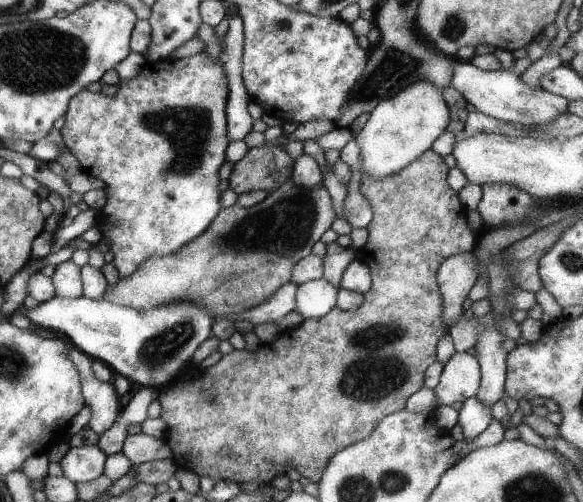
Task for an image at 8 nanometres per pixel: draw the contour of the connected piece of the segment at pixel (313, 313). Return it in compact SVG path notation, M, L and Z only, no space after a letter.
M324 277L301 284L296 293L296 309L305 318L319 319L335 306L338 291Z

